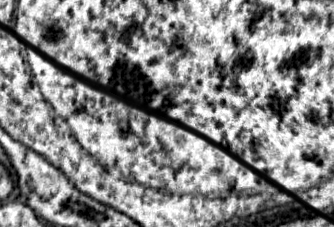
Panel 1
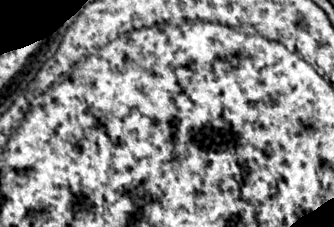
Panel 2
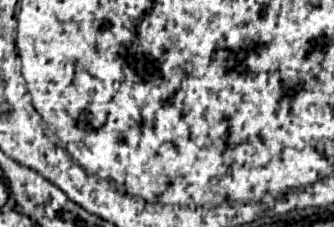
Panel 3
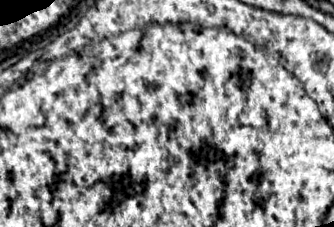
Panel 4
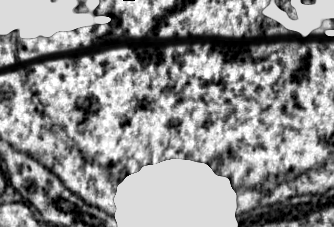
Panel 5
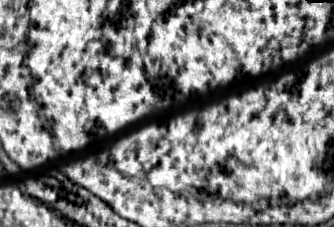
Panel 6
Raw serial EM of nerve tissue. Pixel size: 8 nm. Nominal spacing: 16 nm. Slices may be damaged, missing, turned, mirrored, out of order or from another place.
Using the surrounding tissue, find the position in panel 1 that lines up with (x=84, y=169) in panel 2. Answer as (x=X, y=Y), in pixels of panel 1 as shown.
(x=260, y=126)

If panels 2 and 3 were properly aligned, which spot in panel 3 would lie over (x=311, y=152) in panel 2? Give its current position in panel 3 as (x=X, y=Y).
(x=71, y=0)

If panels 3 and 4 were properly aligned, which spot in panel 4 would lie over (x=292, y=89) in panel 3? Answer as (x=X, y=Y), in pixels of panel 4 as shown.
(x=59, y=180)

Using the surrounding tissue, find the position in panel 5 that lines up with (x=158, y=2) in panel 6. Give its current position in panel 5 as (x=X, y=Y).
(x=148, y=16)

